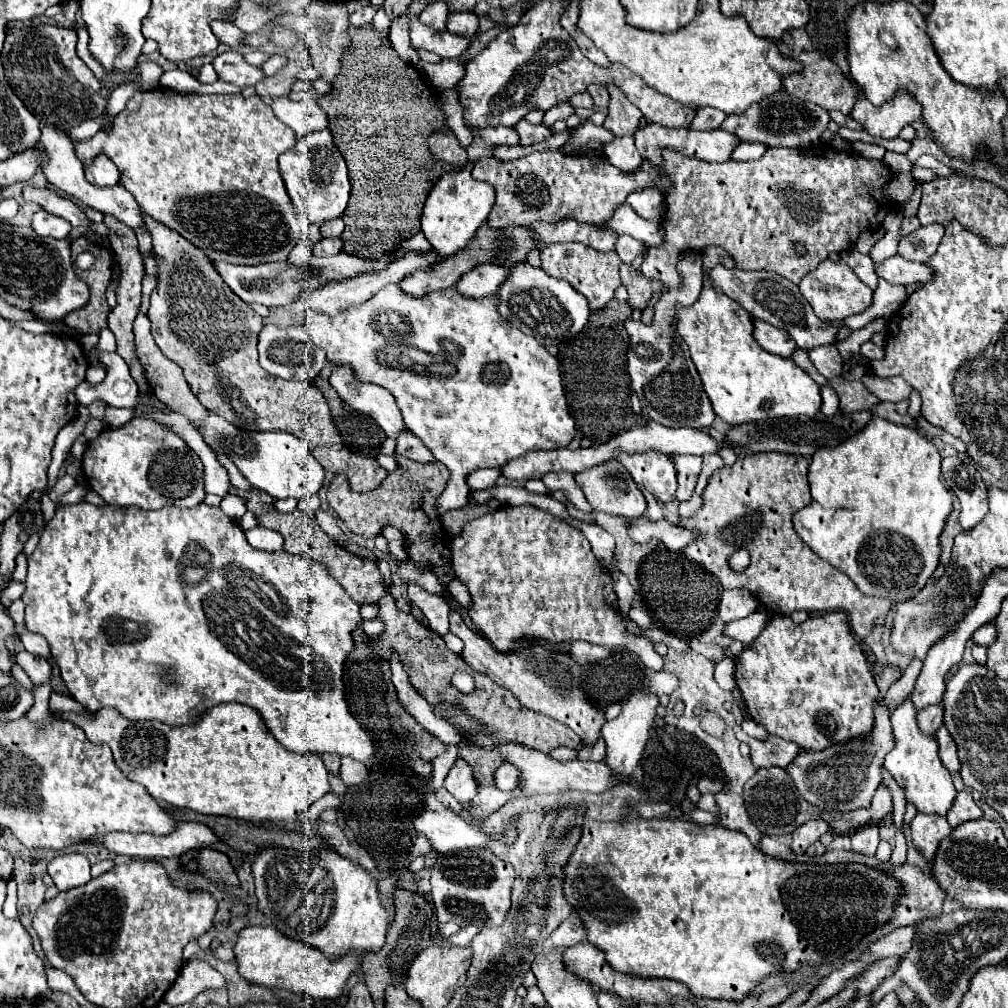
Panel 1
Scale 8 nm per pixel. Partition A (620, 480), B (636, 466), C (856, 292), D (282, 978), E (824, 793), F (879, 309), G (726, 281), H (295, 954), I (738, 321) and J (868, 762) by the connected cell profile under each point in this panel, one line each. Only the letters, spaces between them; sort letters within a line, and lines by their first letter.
A
B
C
D H
E J
F
G
I

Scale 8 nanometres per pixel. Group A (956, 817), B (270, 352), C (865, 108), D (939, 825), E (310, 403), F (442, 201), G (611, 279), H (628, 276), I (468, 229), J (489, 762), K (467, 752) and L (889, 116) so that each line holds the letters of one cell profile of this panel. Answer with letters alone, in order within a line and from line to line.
A
B
C L
D
E
F I
G
H
J K

